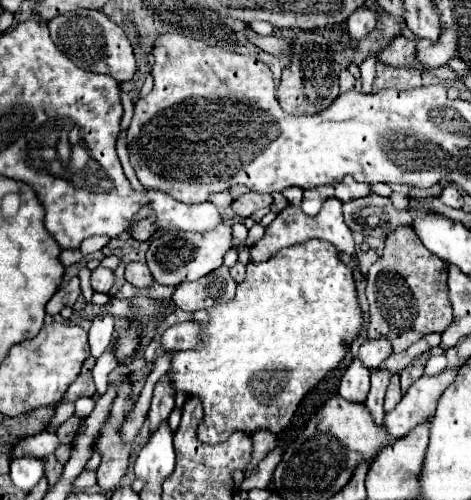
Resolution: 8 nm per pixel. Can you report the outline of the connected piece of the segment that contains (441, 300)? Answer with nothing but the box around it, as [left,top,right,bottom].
[366,227,454,351]

